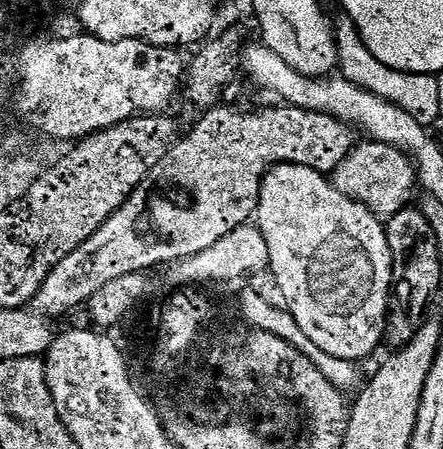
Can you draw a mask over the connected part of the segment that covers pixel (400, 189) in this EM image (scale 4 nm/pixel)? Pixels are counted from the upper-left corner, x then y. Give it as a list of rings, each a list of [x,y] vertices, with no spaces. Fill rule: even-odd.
[[[370,139],[367,142],[367,145],[355,144],[343,156],[340,165],[333,171],[332,184],[344,195],[348,195],[354,201],[358,201],[364,207],[371,209],[379,219],[388,219],[411,204],[410,192],[416,189],[414,162],[403,150],[392,147],[391,145],[385,145],[383,141]]]

